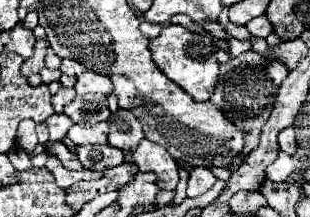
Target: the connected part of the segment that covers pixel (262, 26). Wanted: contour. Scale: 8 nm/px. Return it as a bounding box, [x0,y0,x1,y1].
[246,16,274,38]

